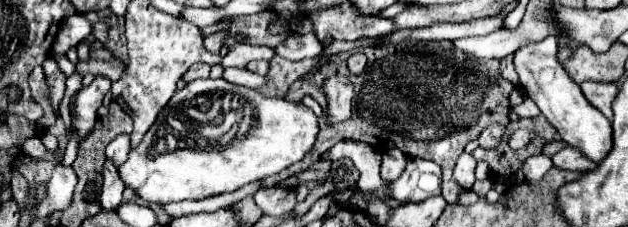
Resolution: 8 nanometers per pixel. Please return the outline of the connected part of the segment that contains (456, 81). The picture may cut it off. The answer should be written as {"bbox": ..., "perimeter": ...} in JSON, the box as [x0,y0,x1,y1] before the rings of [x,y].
{"bbox":[265,40,513,204],"perimeter":[[[407,40],[395,46],[377,46],[365,48],[367,66],[363,74],[353,76],[347,70],[349,52],[323,56],[319,64],[291,84],[287,96],[321,94],[321,82],[329,74],[343,74],[355,86],[351,118],[331,128],[319,128],[317,142],[307,158],[289,166],[281,174],[265,178],[265,186],[273,184],[307,170],[319,156],[335,146],[341,140],[359,140],[369,142],[379,152],[399,148],[403,154],[413,158],[433,160],[443,168],[443,198],[448,204],[459,202],[459,194],[469,192],[459,186],[453,178],[453,168],[457,158],[463,154],[467,142],[477,140],[481,130],[491,124],[509,124],[509,94],[513,84],[499,76],[497,60],[477,60],[459,52],[453,42],[417,42]]]}

